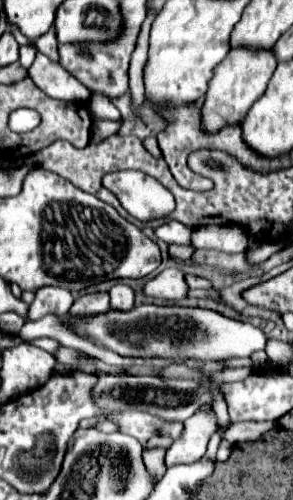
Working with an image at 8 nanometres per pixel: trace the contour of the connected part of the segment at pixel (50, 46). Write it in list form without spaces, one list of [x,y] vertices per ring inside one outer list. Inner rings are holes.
[[[54,28],[48,34],[44,34],[44,36],[40,36],[36,40],[36,48],[38,48],[38,52],[46,54],[50,60],[56,60],[58,62],[58,42],[56,42]]]

